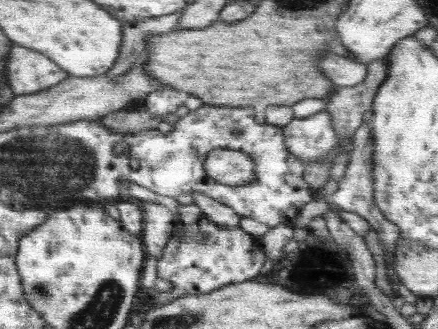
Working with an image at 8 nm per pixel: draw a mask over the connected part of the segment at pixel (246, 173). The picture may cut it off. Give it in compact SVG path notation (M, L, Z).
M210 150L205 161L205 174L213 180L231 186L253 181L253 162L244 151Z

